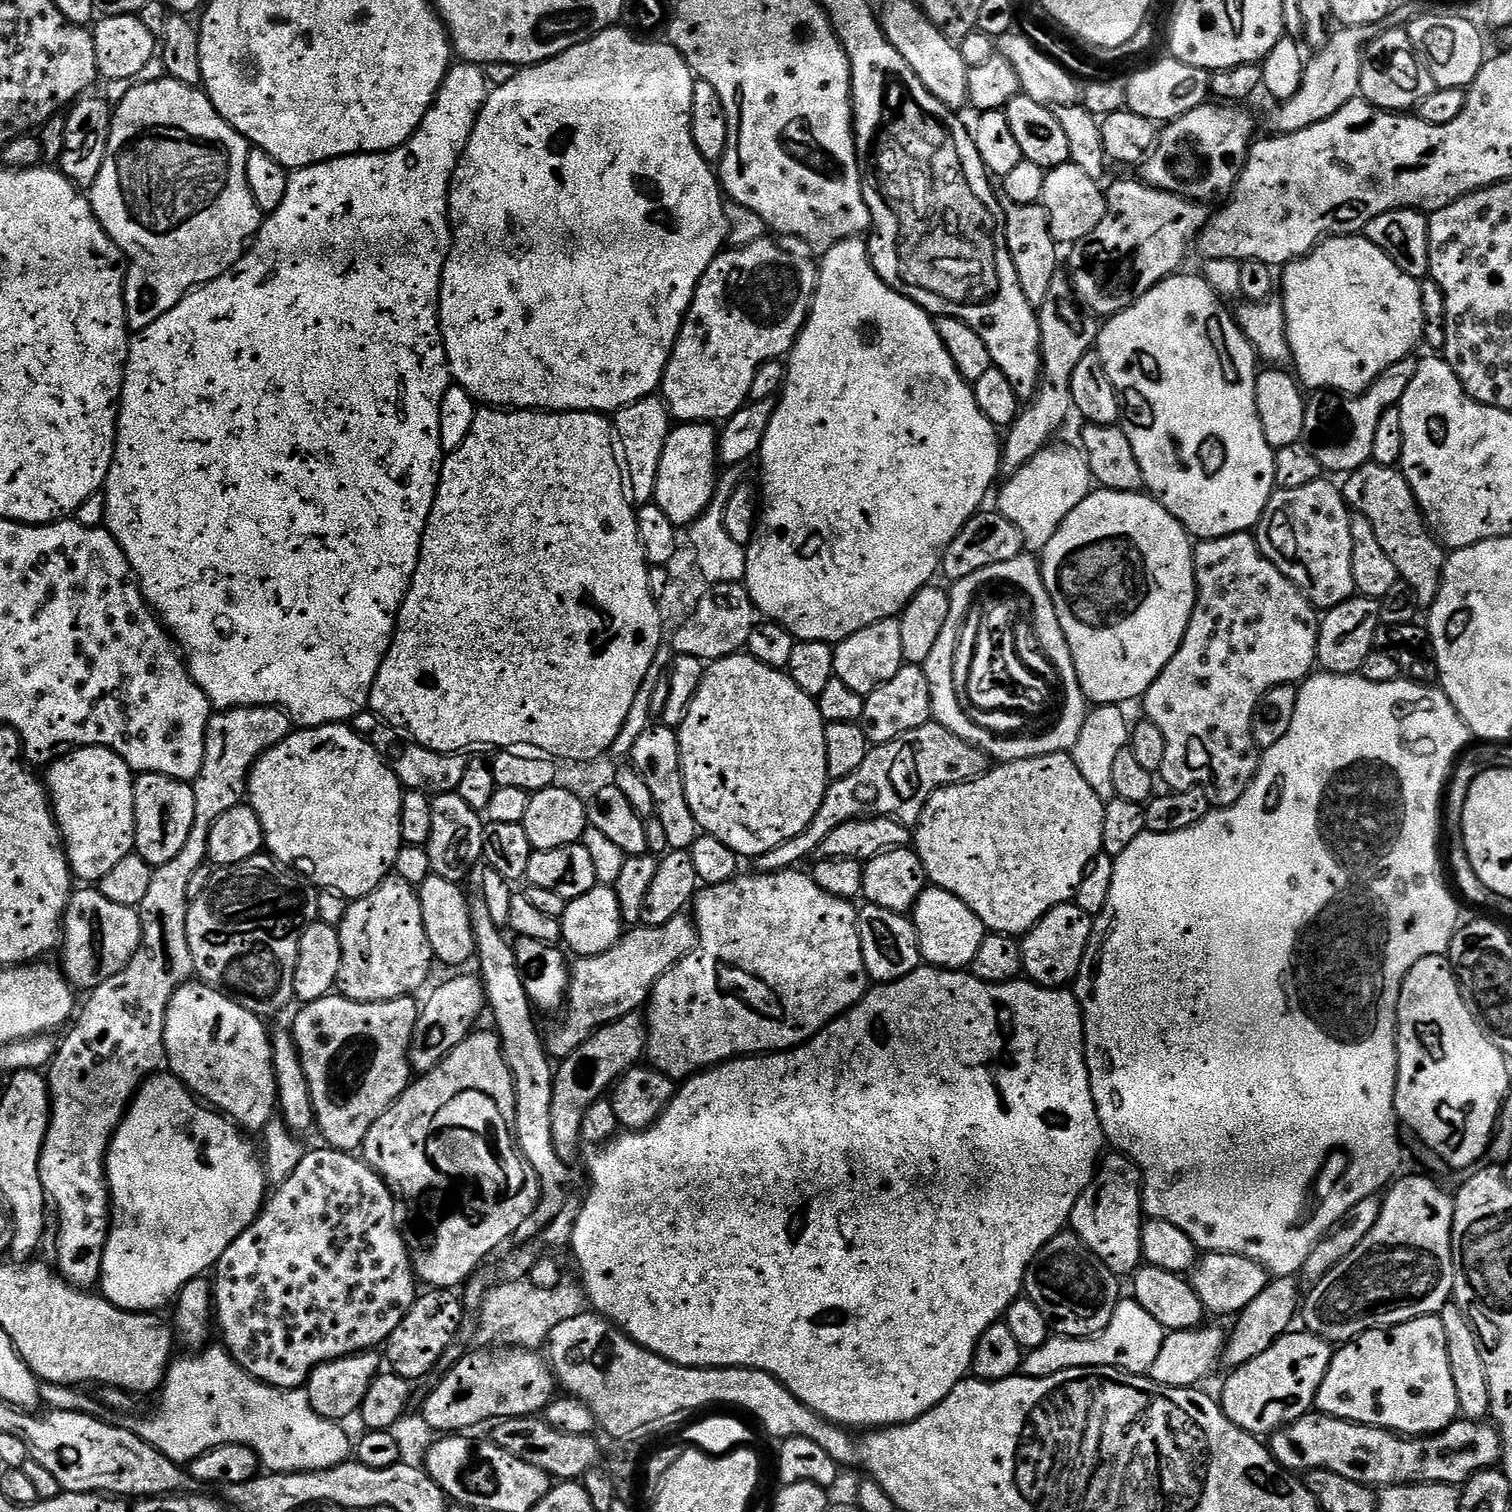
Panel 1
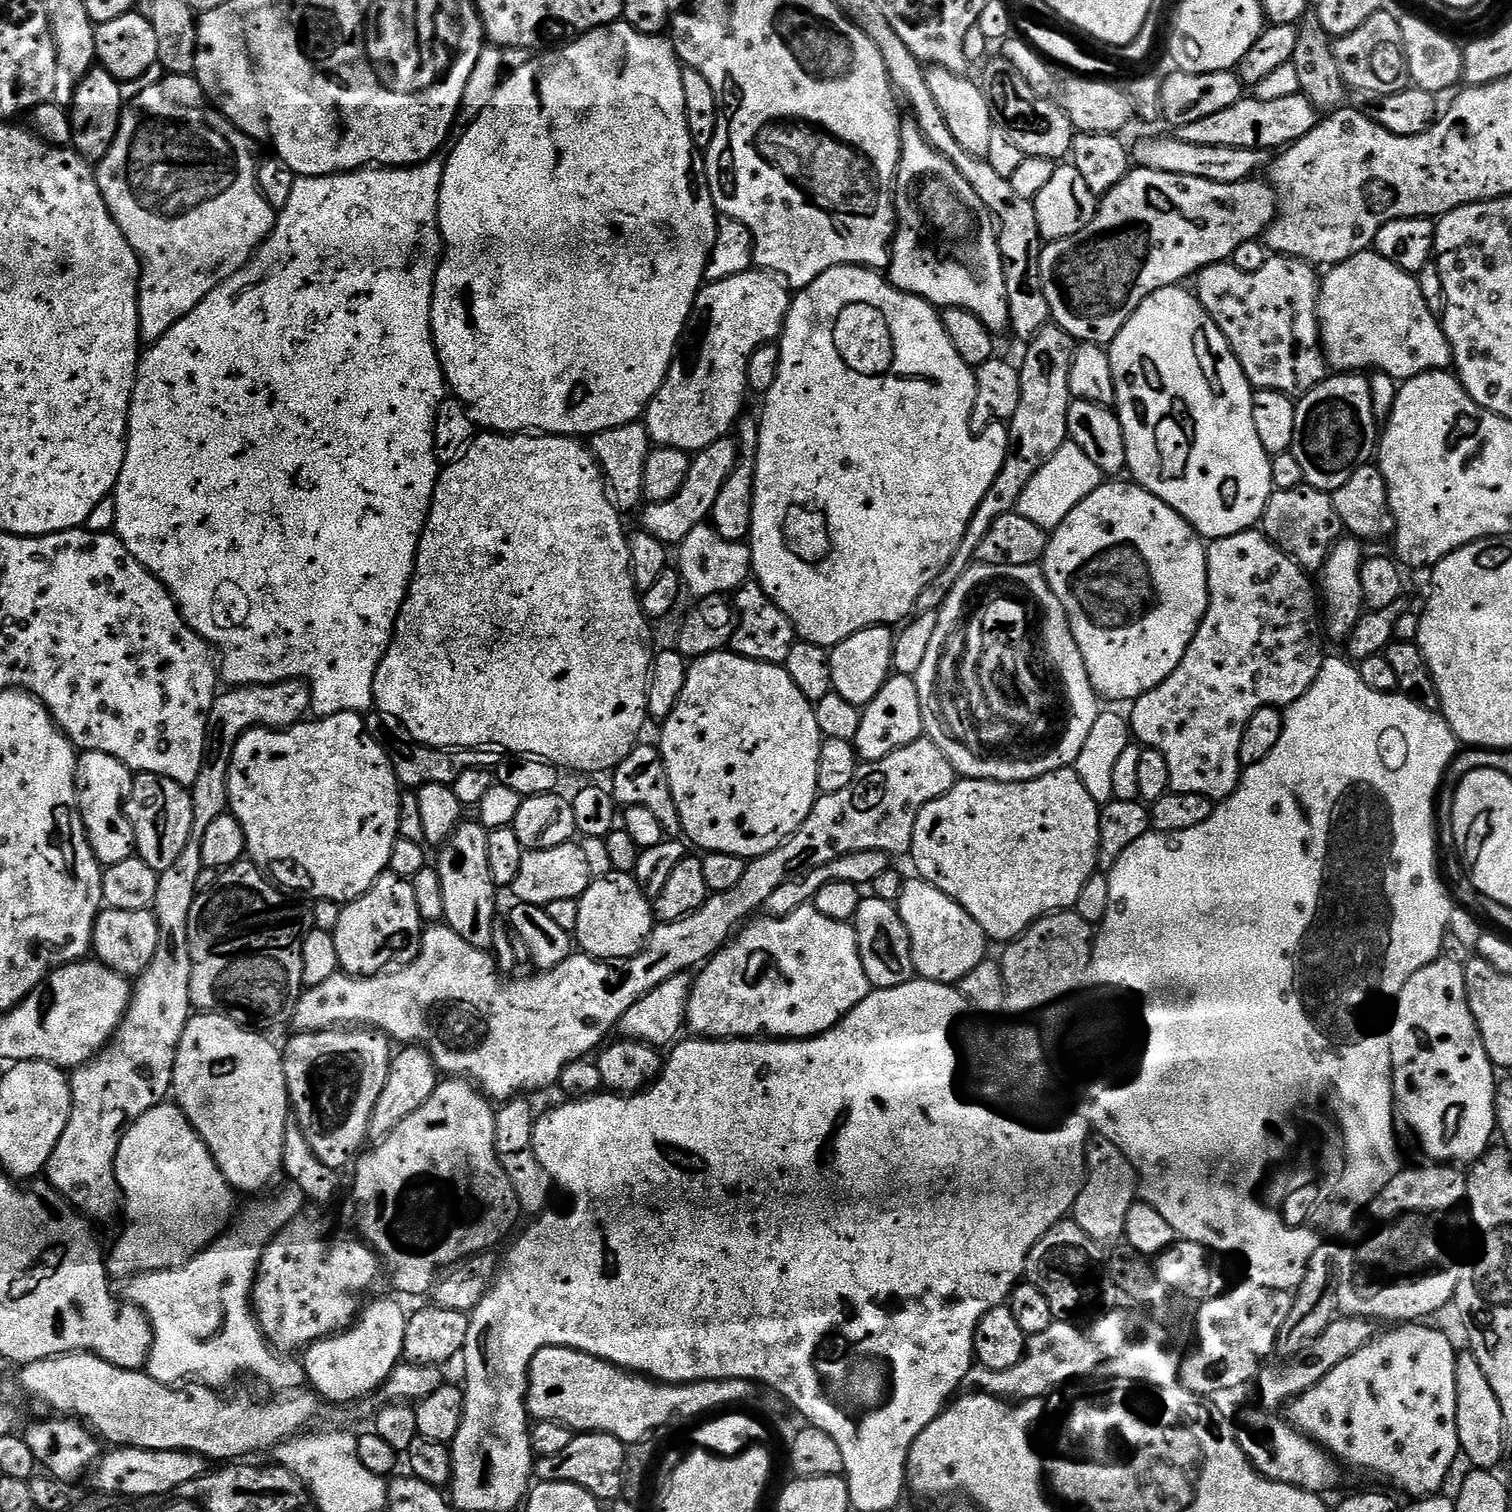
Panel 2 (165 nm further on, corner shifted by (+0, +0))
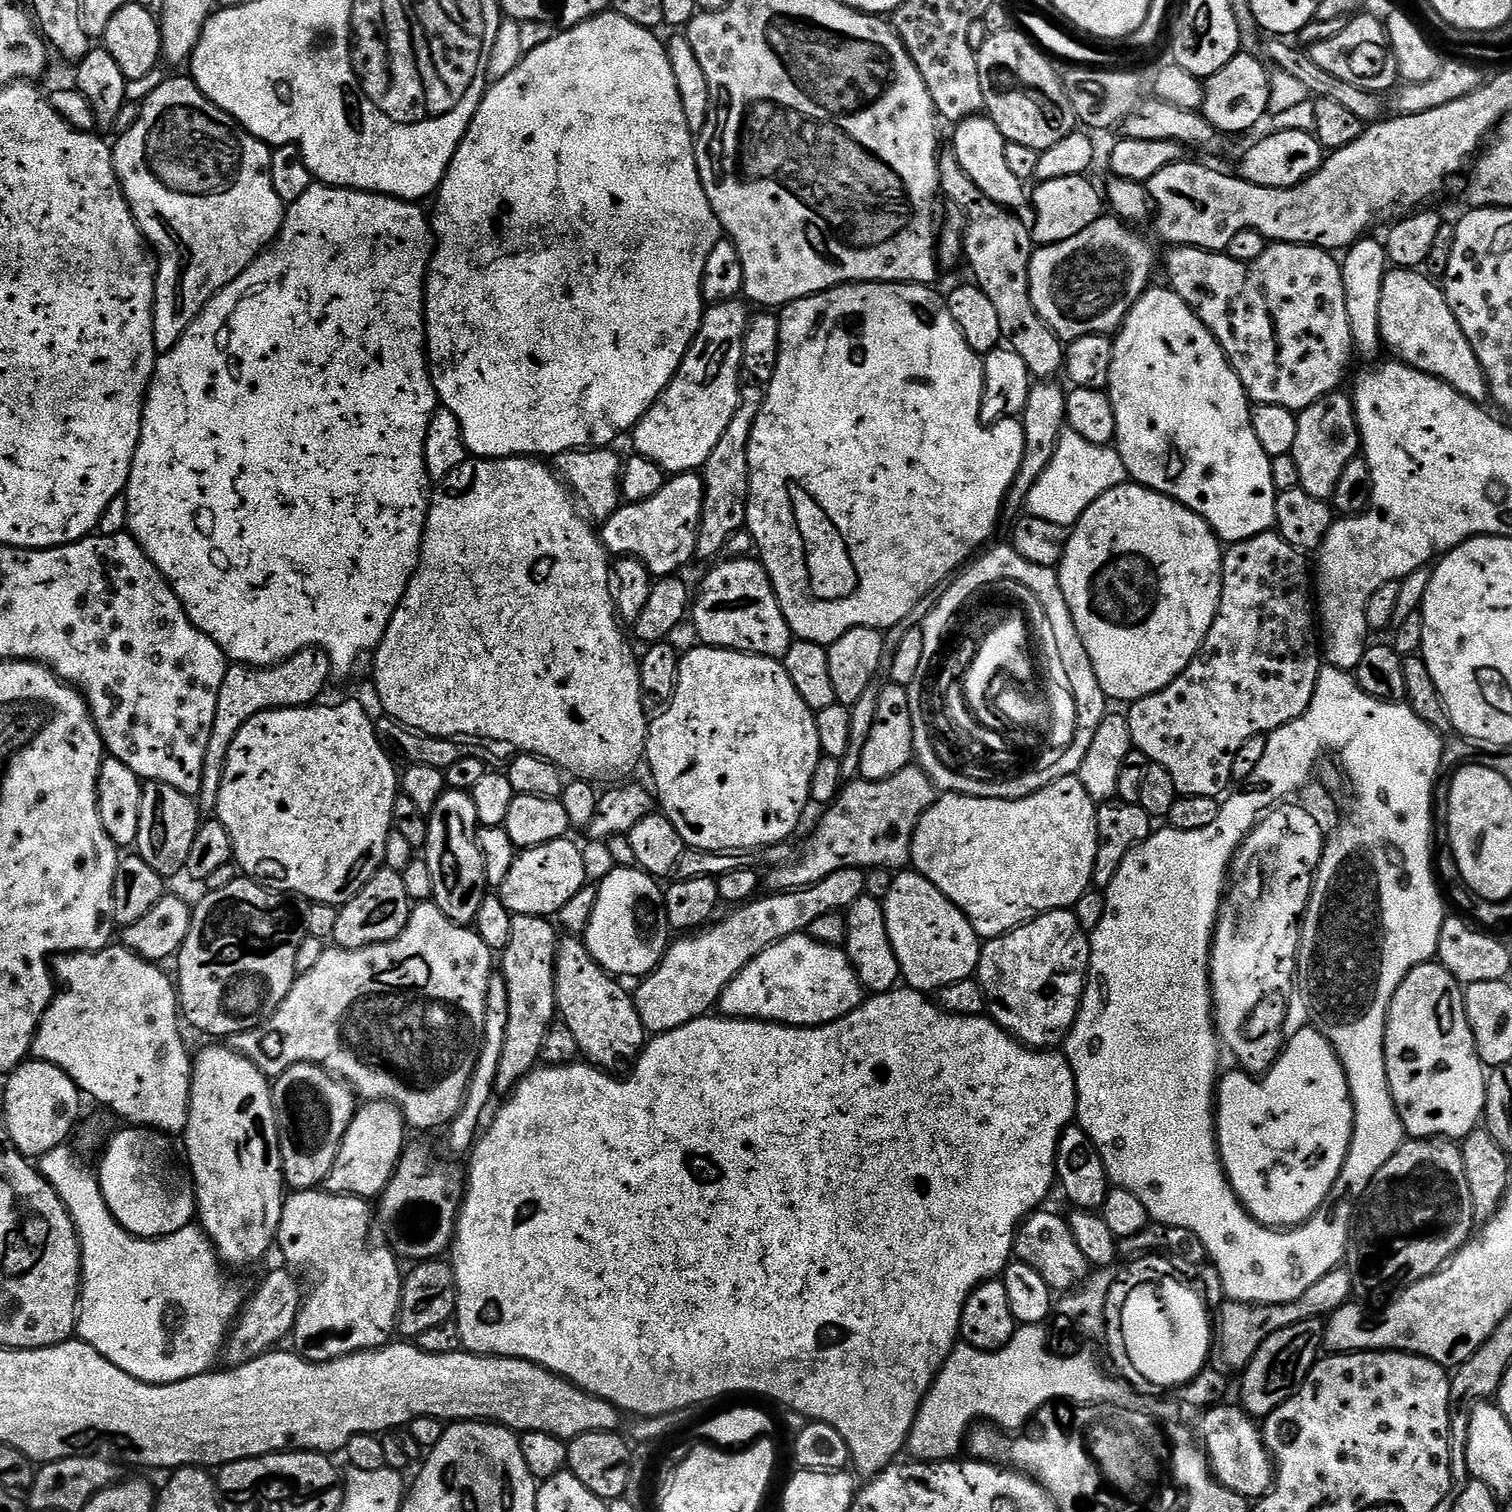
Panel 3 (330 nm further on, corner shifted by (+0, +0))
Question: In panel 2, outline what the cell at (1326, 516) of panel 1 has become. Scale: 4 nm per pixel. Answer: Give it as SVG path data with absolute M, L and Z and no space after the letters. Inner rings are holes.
M1301 486L1294 490L1273 491L1264 511L1262 531L1301 568L1315 574L1323 569L1332 547L1341 539L1342 525L1329 493Z

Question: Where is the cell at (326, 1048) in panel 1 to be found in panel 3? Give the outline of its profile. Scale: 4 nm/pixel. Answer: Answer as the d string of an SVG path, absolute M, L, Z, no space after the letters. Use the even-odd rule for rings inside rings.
M316 1064L290 1066L272 1084L272 1105L280 1139L284 1183L292 1190L316 1190L327 1181L342 1138L356 1117L358 1097L343 1080Z

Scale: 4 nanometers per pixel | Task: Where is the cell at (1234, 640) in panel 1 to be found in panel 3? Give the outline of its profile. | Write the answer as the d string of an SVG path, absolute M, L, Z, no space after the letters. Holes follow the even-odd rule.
M1275 531L1263 532L1261 536L1231 545L1224 553L1224 577L1222 578L1222 594L1220 595L1218 614L1210 626L1210 634L1206 634L1200 653L1190 662L1190 666L1186 666L1186 670L1174 683L1166 686L1162 691L1156 692L1153 696L1135 701L1129 707L1132 709L1127 709L1126 715L1133 749L1146 754L1146 758L1151 763L1162 766L1166 770L1166 774L1170 774L1170 778L1174 778L1174 786L1179 795L1219 797L1220 792L1227 793L1229 791L1228 784L1233 783L1232 767L1238 750L1242 750L1242 746L1246 746L1246 742L1250 742L1250 738L1263 736L1294 722L1310 706L1322 667L1322 644L1318 639L1318 616L1314 611L1314 576L1310 571L1310 560L1309 564L1308 560L1309 557L1305 553L1290 546Z

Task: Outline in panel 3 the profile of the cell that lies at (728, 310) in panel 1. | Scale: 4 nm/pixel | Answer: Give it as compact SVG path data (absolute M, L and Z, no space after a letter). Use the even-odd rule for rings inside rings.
M743 299L721 300L705 307L698 334L692 340L680 369L656 405L630 433L635 455L650 458L665 474L703 469L710 450L726 434L730 418L740 405L742 383L742 342L750 319Z

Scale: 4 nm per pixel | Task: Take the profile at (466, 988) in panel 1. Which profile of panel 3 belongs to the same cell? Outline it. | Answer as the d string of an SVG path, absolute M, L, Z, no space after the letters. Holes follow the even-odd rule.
M388 1100L361 1103L356 1109L356 1117L342 1138L338 1158L326 1181L327 1191L336 1196L379 1197L391 1182L396 1167L400 1164L400 1157L406 1151L404 1132L406 1133L404 1115L397 1104L391 1104Z

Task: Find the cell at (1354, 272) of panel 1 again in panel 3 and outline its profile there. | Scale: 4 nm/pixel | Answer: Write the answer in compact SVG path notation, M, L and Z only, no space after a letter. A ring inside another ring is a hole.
M1393 267L1385 274L1382 286L1380 339L1383 347L1392 351L1391 355L1401 364L1408 364L1414 370L1424 372L1428 376L1438 378L1446 382L1458 394L1462 394L1467 400L1473 400L1475 404L1483 405L1489 399L1488 380L1484 377L1482 366L1470 350L1470 342L1466 342L1466 334L1462 334L1462 326L1454 318L1450 306L1444 297L1444 289L1439 283L1427 280L1423 271L1410 268Z

